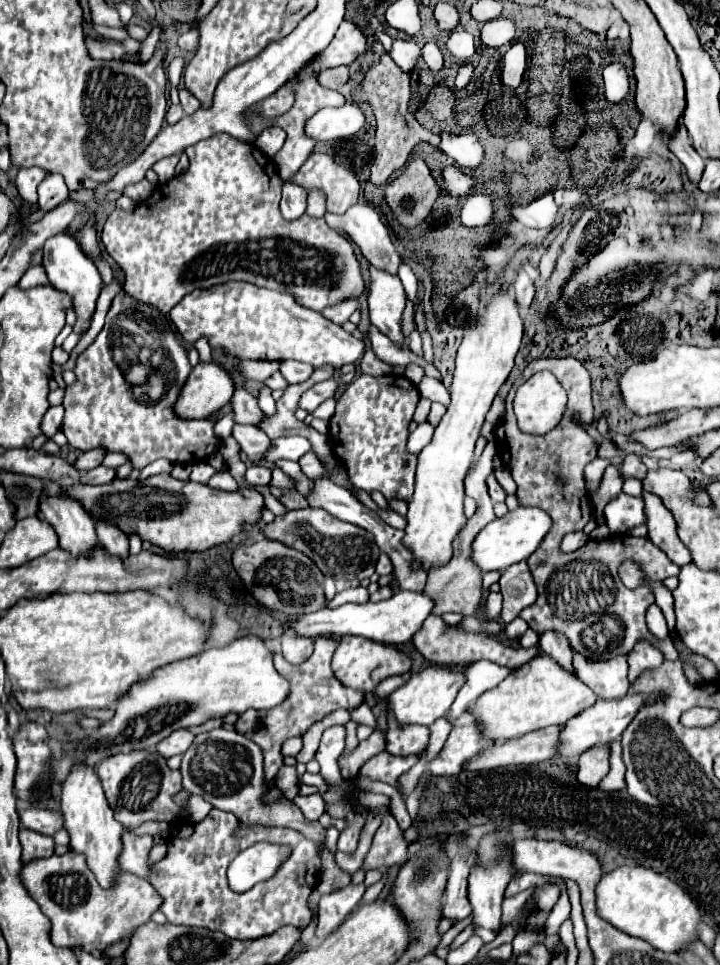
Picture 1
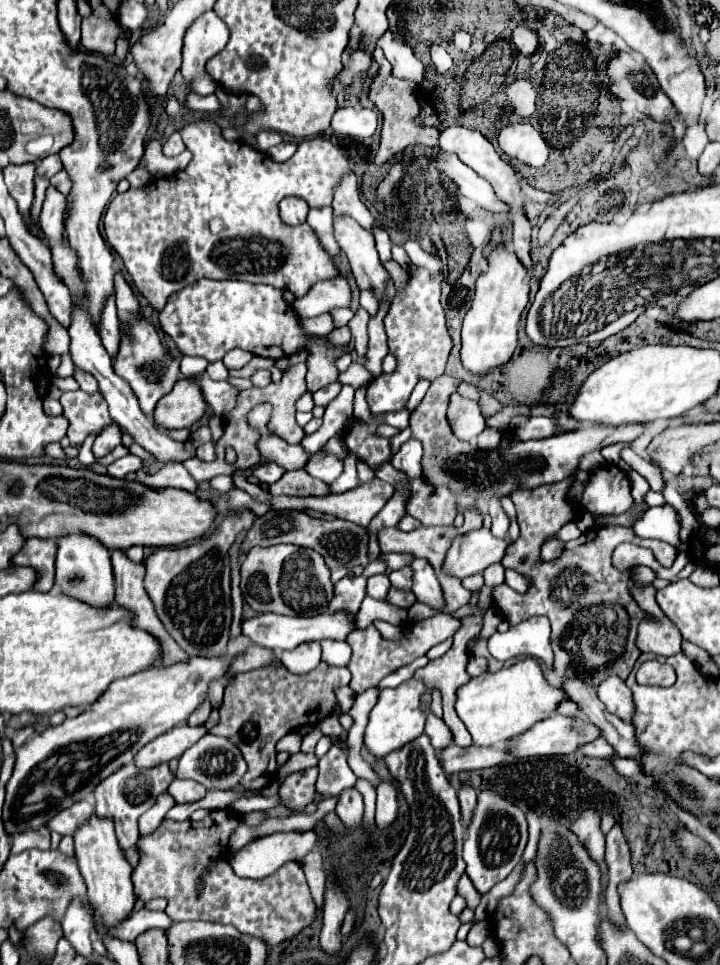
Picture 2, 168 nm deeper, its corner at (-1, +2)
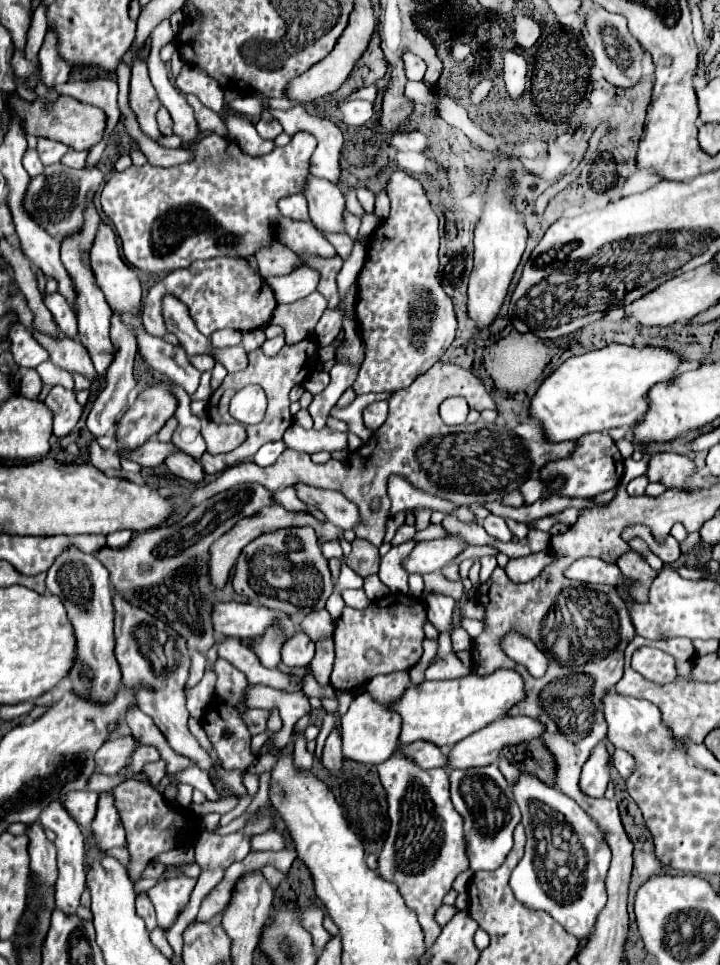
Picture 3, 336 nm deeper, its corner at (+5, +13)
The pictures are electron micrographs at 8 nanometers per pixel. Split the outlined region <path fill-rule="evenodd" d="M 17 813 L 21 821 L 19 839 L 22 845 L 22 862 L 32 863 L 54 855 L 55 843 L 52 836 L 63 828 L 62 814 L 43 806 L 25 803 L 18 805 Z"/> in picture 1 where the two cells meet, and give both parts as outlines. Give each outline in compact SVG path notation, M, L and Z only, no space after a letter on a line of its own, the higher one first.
M22 803L18 805L17 813L20 816L21 828L51 836L63 828L62 814L45 809L43 806Z
M21 828L19 831L22 845L22 862L32 863L37 859L50 858L55 854L55 843L51 835L43 835L30 829Z

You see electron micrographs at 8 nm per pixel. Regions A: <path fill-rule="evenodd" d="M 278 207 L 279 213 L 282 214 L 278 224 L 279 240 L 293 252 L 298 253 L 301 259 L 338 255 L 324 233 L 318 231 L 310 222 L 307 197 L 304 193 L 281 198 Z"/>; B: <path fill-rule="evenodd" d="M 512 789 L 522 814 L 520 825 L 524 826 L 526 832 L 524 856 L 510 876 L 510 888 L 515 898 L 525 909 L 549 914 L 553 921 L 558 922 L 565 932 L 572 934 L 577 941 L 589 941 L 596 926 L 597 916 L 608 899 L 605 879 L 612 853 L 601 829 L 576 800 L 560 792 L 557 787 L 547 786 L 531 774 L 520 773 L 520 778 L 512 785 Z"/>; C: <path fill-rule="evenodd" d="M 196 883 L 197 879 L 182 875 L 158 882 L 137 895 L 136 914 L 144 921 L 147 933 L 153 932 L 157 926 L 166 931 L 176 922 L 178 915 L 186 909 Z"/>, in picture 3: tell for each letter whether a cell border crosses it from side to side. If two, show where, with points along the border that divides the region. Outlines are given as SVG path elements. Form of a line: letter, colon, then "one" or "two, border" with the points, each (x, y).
A: two, border (282, 217), (296, 219), (309, 220)
B: one
C: two, border (145, 892), (153, 906), (158, 925)

